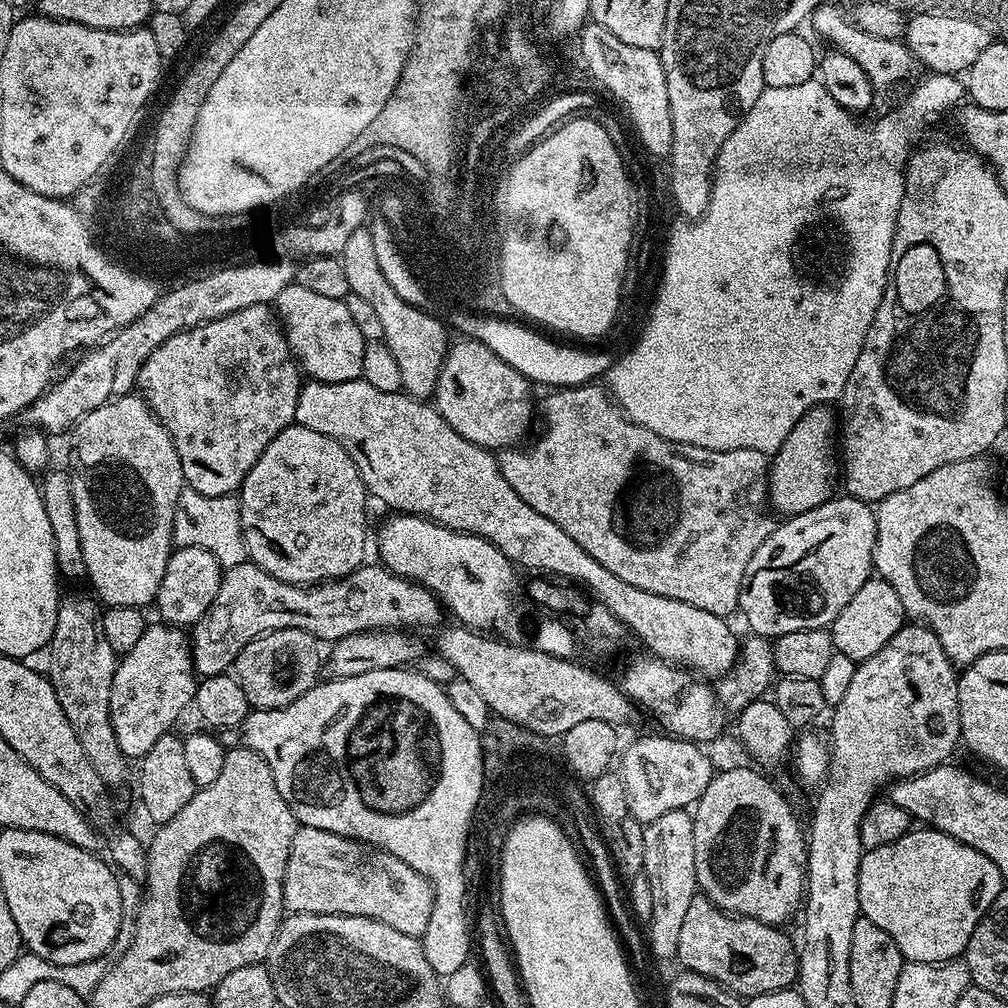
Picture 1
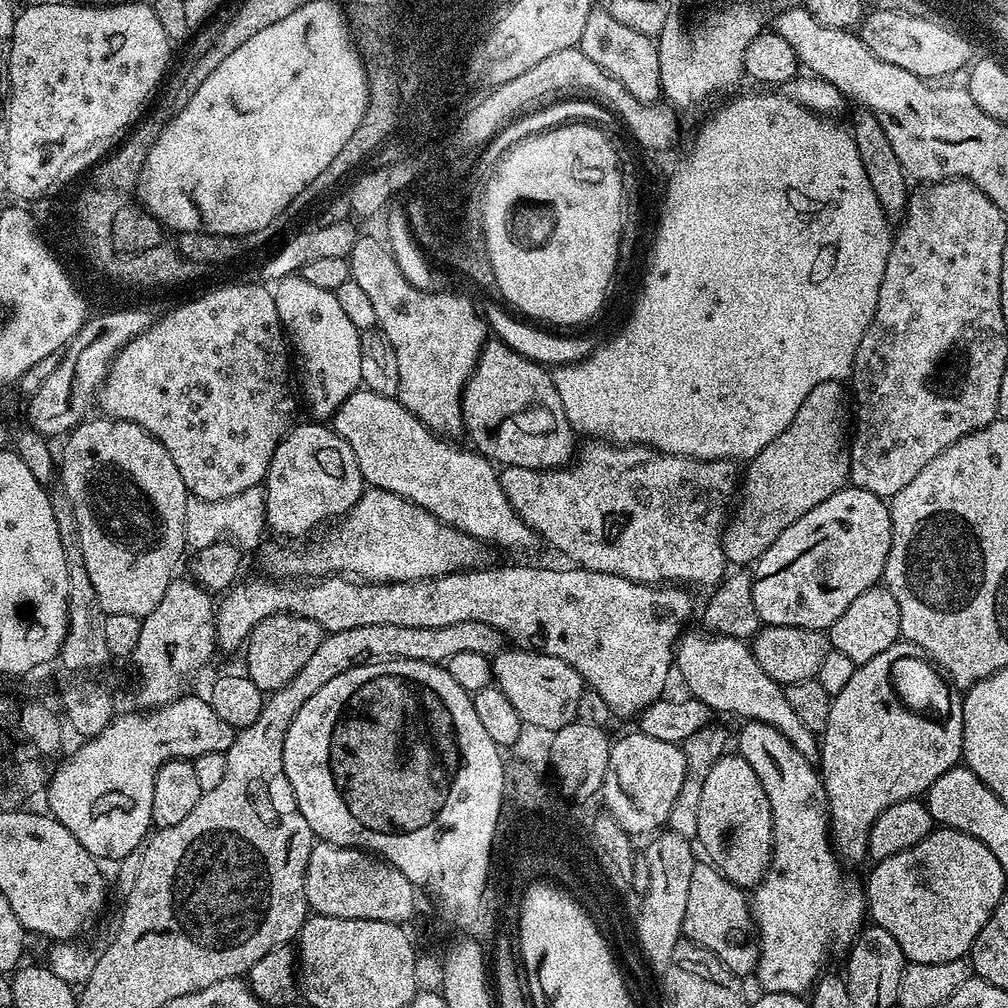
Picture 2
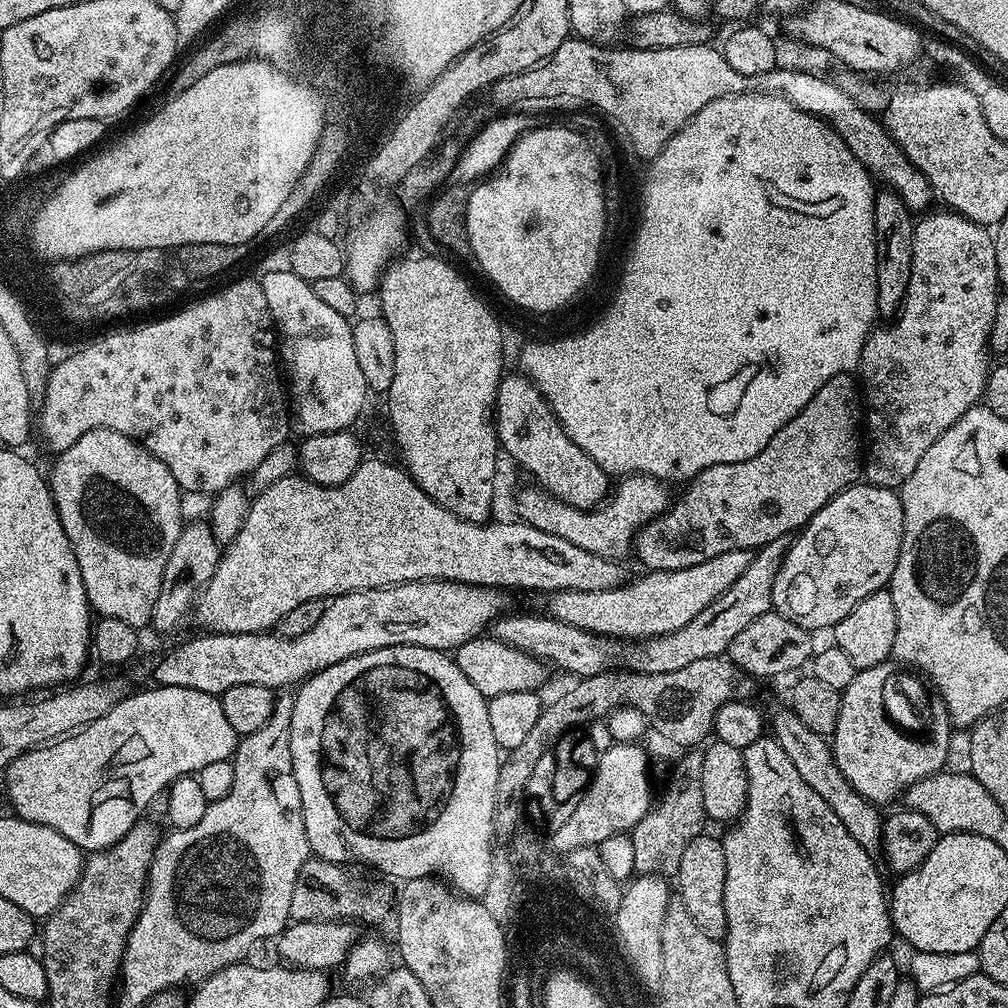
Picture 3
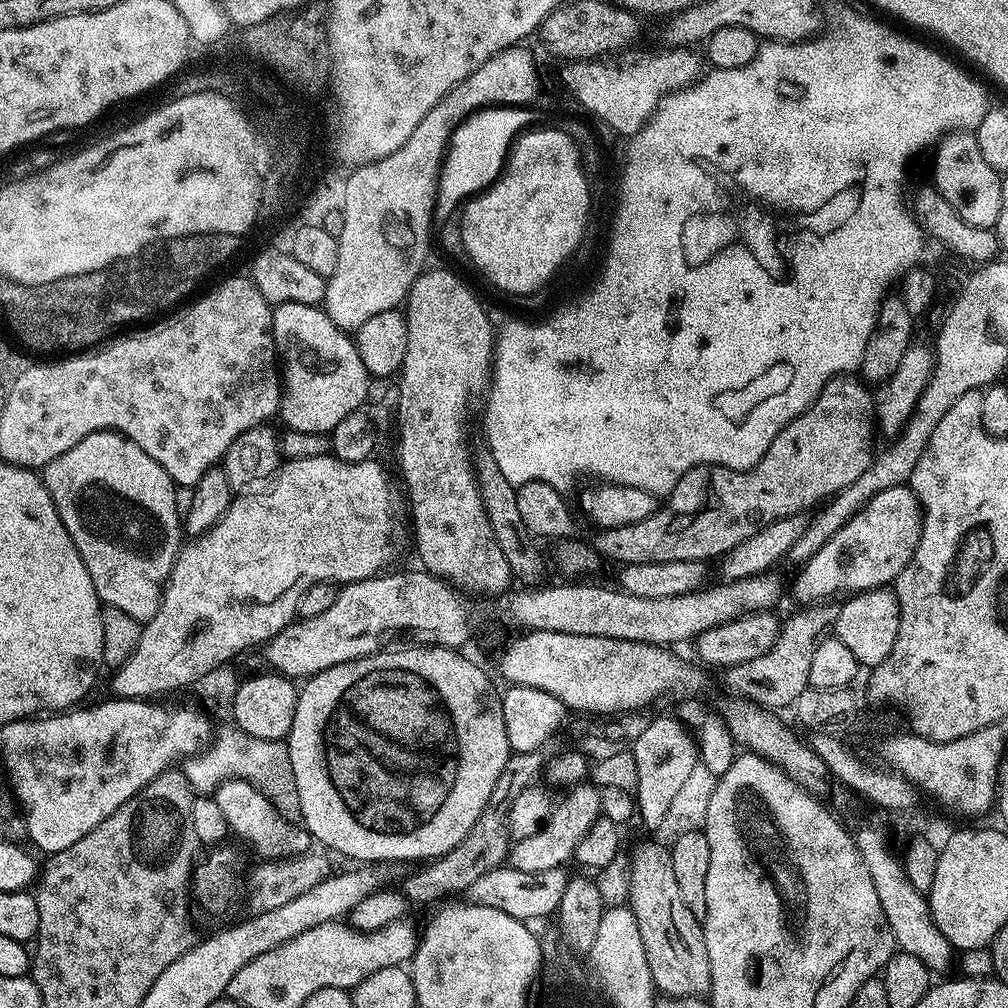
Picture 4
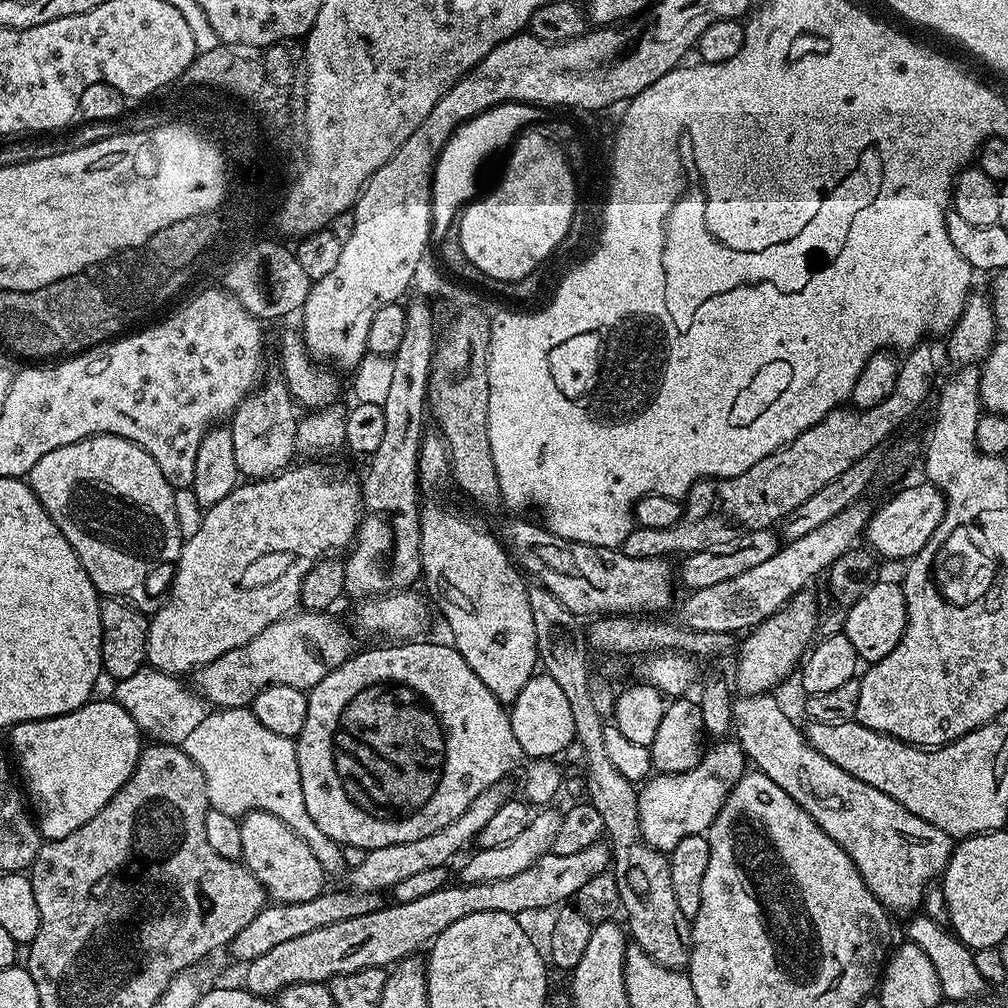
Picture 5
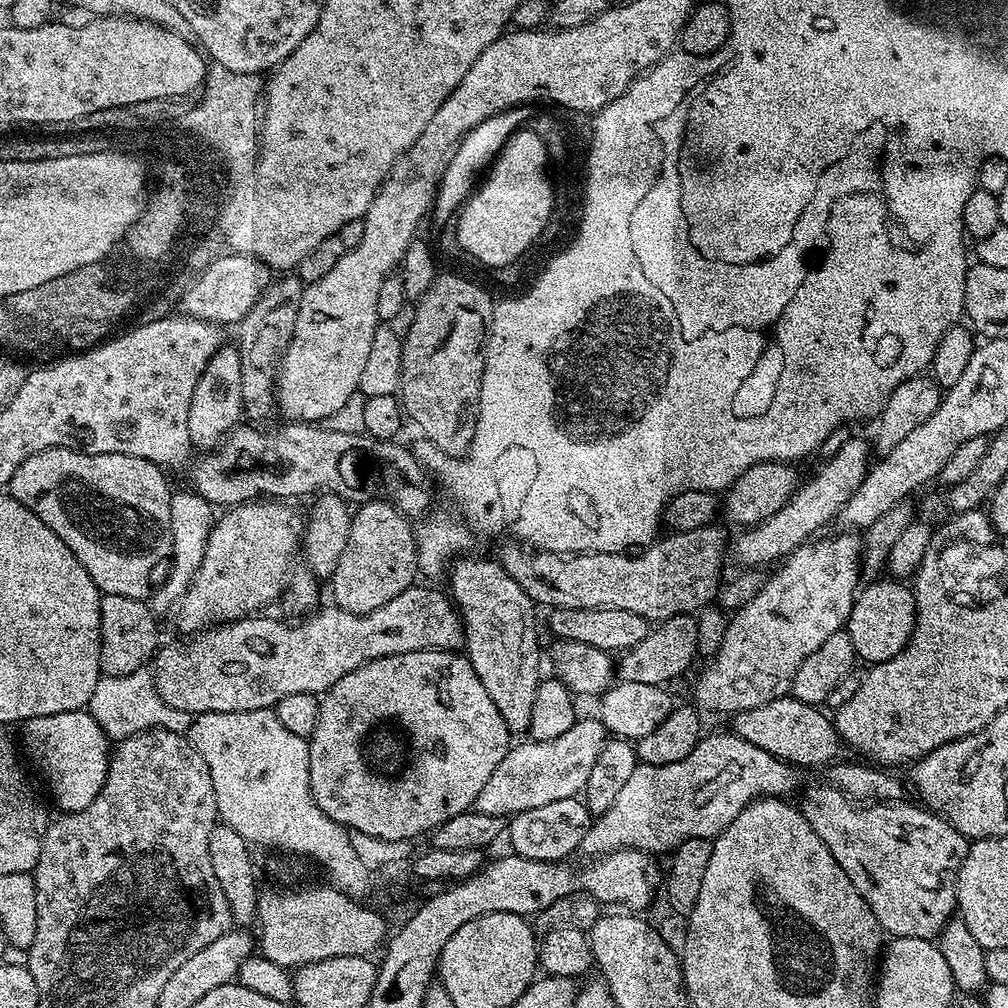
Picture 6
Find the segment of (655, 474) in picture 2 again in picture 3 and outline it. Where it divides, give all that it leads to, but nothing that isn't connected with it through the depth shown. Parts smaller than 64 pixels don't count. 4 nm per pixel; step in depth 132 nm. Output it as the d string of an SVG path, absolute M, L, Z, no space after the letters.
M633 474L623 477L617 484L620 485L617 488L615 485L614 491L603 504L587 510L570 506L539 486L524 488L516 496L516 512L520 515L517 517L538 530L558 534L558 538L566 538L566 542L582 546L582 550L588 550L590 554L620 562L627 552L629 555L633 551L640 529L669 507L670 495L664 489L667 488L665 481L656 480L652 476Z

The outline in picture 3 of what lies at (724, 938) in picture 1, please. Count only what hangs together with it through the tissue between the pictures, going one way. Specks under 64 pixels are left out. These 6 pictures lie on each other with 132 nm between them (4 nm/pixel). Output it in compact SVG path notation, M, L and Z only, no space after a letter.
M701 834L686 846L682 853L682 862L678 862L678 870L674 874L674 884L680 887L678 899L686 906L686 914L694 918L698 930L715 940L723 941L726 934L726 906L724 891L726 890L726 854L723 843L709 834Z

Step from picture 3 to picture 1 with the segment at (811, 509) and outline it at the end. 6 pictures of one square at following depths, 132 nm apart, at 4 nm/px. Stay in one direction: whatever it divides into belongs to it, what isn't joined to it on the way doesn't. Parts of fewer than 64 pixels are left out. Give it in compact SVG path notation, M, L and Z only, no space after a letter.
M815 404L810 410L806 410L806 414L802 414L802 418L798 418L798 422L794 422L794 430L790 430L790 434L786 434L786 442L782 442L782 446L771 457L768 469L768 502L777 513L779 513L778 511L781 512L781 517L797 516L806 510L814 510L833 499L832 487L838 484L838 416L833 409L832 412L830 409L831 407L828 404Z

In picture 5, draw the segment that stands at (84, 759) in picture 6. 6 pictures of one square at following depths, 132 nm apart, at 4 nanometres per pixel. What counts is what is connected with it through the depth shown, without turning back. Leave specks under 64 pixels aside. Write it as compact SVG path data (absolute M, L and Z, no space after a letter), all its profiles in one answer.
M93 698L78 710L61 716L14 724L11 725L10 732L12 732L10 752L14 757L19 779L30 797L34 819L44 840L66 838L66 834L90 822L90 818L94 818L94 814L98 814L98 810L102 810L102 806L106 806L106 802L110 802L110 798L114 798L114 794L118 794L120 787L128 781L142 751L142 743L140 744L142 731L135 724L134 718L112 698L108 700Z

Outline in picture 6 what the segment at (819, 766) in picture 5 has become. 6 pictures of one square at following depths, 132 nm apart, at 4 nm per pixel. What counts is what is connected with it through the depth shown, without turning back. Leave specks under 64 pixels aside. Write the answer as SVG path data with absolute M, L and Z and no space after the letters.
M827 782L812 784L804 793L799 793L798 807L806 822L826 842L830 854L846 870L854 890L875 914L876 921L889 937L905 936L935 941L946 922L957 911L956 874L960 871L960 861L968 857L969 841L957 828L931 810L925 810L915 803L905 802L853 802L844 795L841 788L833 788Z

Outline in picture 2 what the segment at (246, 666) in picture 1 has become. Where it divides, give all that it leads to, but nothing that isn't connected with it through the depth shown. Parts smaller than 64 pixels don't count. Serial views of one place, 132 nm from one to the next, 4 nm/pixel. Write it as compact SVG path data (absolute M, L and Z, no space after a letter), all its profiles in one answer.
M274 614L270 618L266 618L262 622L258 622L252 628L246 641L246 649L244 660L248 663L246 675L254 682L254 686L258 686L260 691L267 694L276 692L283 684L288 684L290 678L294 678L294 674L298 674L298 670L302 670L302 666L306 666L311 654L314 653L320 643L324 640L326 633L322 626L318 626L318 622L314 622L310 618L302 618L294 614Z

